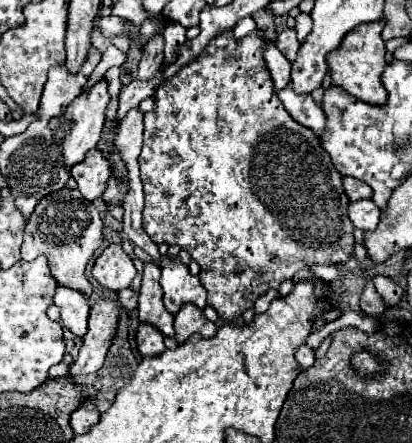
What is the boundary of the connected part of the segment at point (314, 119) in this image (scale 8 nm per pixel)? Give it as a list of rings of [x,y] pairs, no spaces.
[[[286,87],[284,91],[278,91],[278,97],[280,97],[280,101],[284,103],[286,111],[292,115],[294,121],[298,121],[300,125],[312,129],[316,135],[324,133],[324,129],[326,129],[326,115],[314,103],[312,95],[298,95],[290,87]]]

